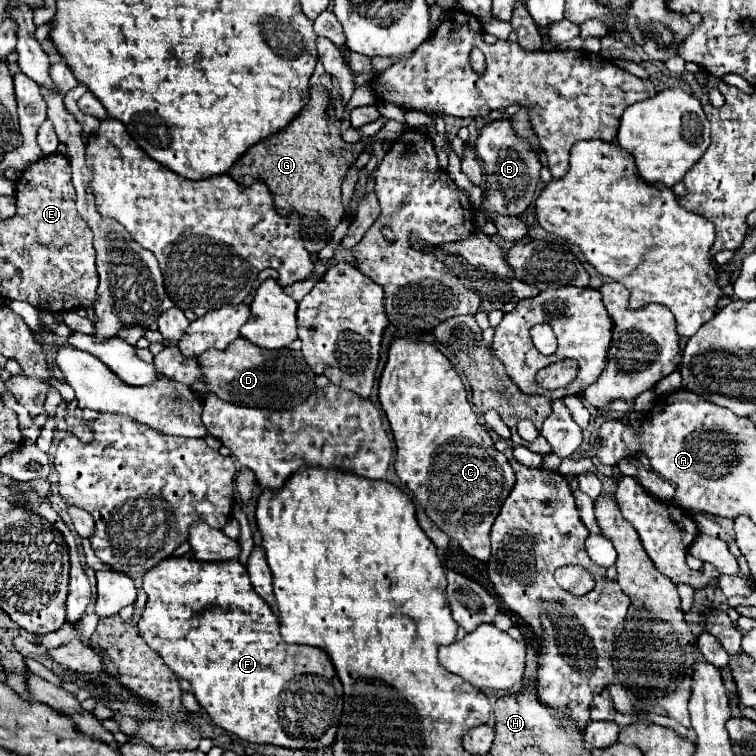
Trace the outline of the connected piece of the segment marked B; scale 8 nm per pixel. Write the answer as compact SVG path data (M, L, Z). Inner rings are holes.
M501 118L483 126L473 148L479 160L483 160L483 168L485 168L487 188L485 188L483 208L487 212L499 212L499 214L509 214L509 216L517 216L525 212L535 196L537 184L541 180L539 172L543 168L533 146L515 132L509 118Z

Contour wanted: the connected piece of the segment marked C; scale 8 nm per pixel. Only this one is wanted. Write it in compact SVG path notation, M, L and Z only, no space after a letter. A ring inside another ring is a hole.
M395 336L389 344L387 364L379 380L379 402L383 412L387 414L395 436L395 472L401 478L401 482L407 484L407 488L415 496L415 502L423 506L427 516L449 538L457 540L461 548L473 558L487 562L491 558L489 530L501 510L501 504L505 502L515 484L515 472L509 466L509 460L495 450L493 438L489 436L487 428L479 424L477 414L471 410L467 390L455 366L441 350L437 350L429 342Z

